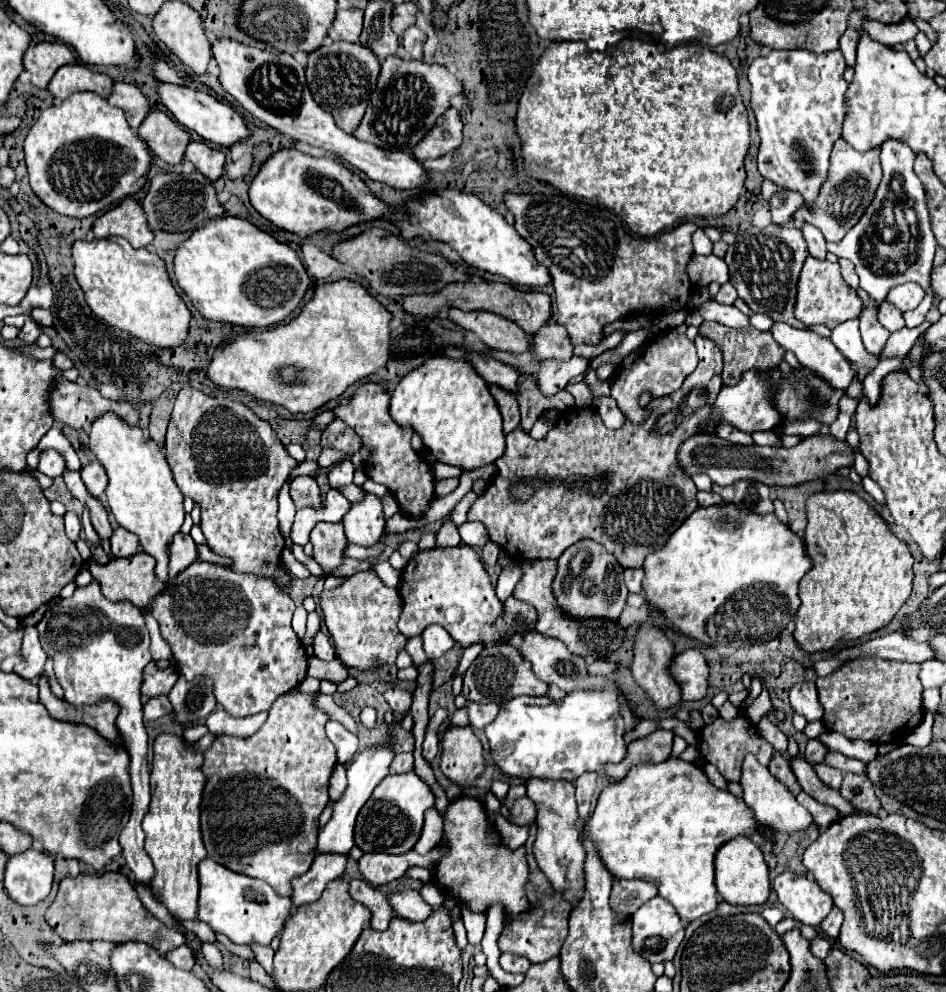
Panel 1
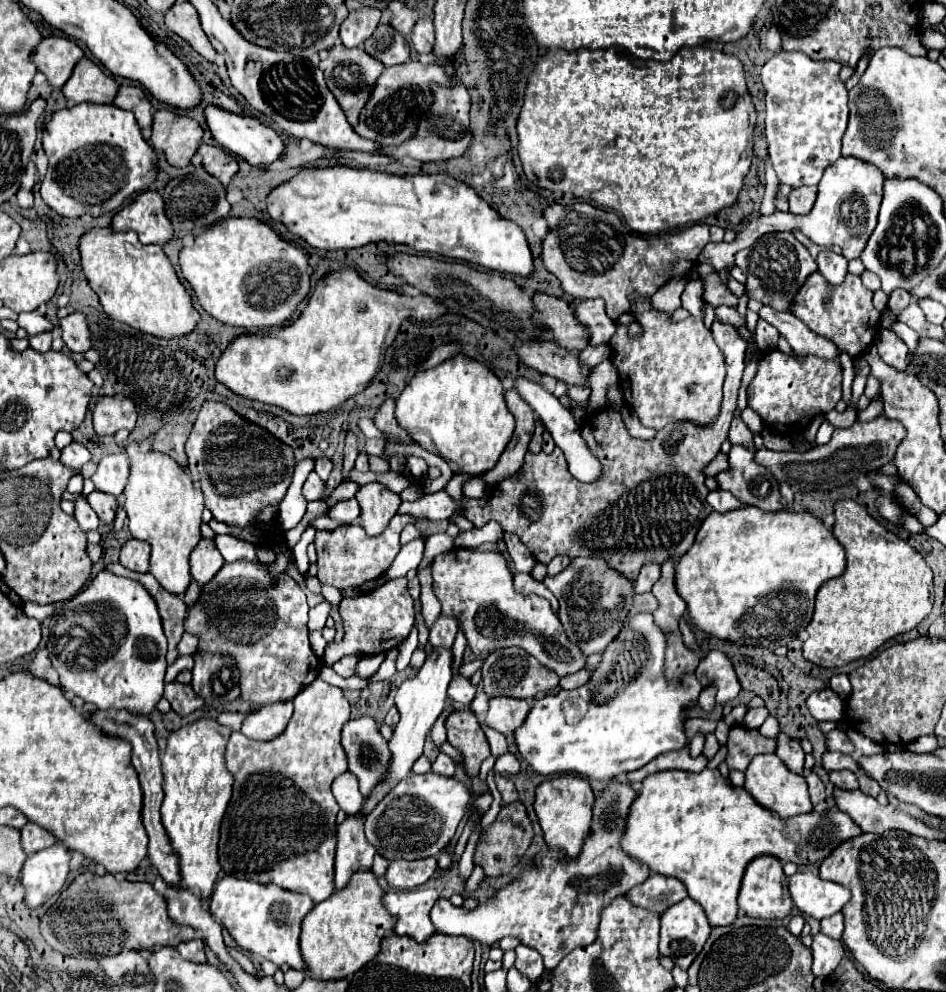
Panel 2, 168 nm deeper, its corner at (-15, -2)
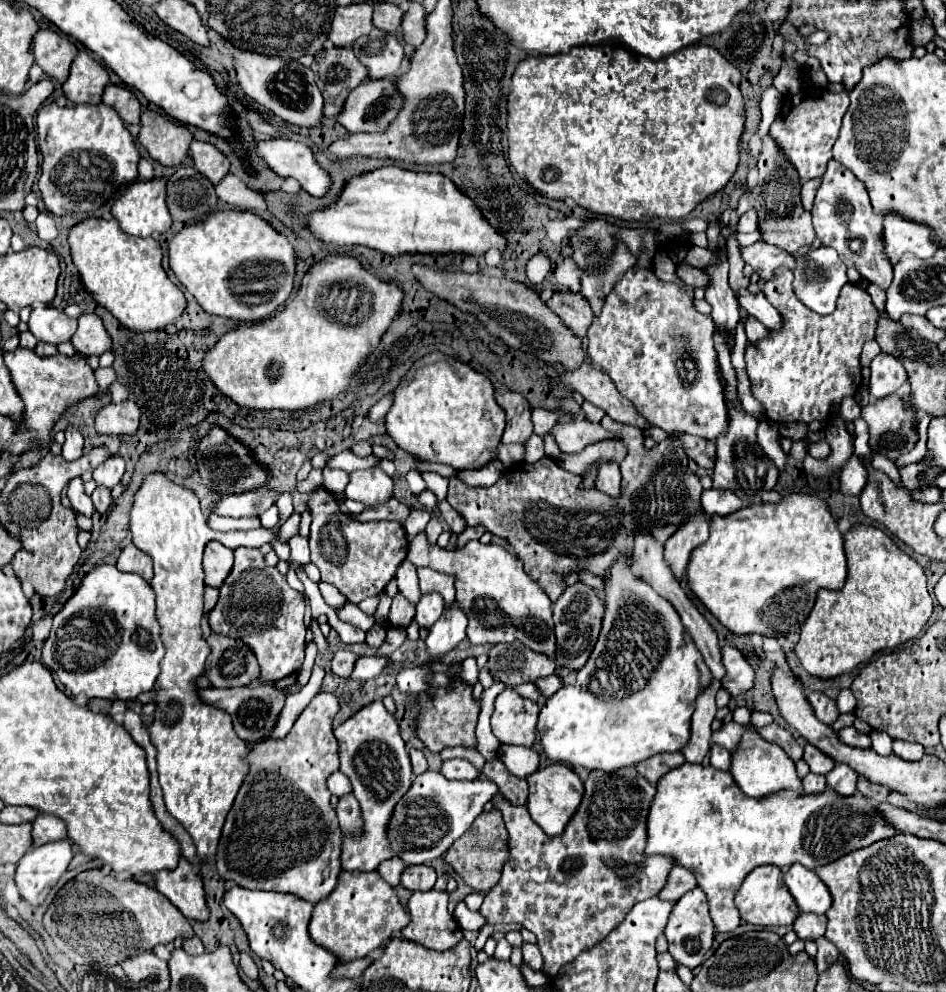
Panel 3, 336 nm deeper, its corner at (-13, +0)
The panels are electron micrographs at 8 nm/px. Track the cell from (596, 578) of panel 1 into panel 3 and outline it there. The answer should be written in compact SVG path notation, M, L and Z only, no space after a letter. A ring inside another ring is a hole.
M583 582L575 586L567 586L567 590L561 594L561 598L553 604L553 622L555 622L555 638L557 638L557 652L555 662L561 668L567 670L581 670L587 662L599 630L601 630L601 618L603 618L603 600L595 594L593 588L585 586Z

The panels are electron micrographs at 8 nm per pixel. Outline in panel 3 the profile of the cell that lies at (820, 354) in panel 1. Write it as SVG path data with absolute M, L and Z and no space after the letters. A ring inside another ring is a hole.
M739 290L737 292L737 298L739 298L739 304L751 314L755 316L761 324L765 324L769 330L771 328L781 328L783 320L779 316L779 312L765 300L765 296L759 292L759 294L751 294L749 290Z

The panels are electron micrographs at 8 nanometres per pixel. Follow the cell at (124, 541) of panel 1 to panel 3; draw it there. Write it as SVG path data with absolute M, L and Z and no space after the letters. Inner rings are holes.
M127 544L121 550L121 556L115 564L121 572L133 572L139 574L143 580L151 580L153 578L153 566L151 566L151 558L145 556L143 552L137 550L135 544Z

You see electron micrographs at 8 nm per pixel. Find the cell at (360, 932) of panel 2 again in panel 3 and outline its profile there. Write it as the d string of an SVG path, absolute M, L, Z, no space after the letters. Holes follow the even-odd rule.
M341 872L337 888L315 906L309 932L319 946L335 952L341 962L351 962L383 946L407 924L409 912L379 872Z

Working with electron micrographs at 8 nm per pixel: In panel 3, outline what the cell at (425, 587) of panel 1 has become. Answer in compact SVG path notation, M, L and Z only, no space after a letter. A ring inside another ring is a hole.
M419 532L407 552L407 560L415 566L429 566L457 578L457 604L469 618L467 638L473 644L497 644L521 640L535 652L553 656L555 632L551 618L551 600L543 588L525 574L521 560L497 544L467 542L459 550L447 550L429 544L427 534Z

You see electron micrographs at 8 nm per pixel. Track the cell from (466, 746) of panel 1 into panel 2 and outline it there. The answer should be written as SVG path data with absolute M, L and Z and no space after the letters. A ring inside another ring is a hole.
M465 710L465 712L453 712L447 718L445 726L447 726L449 744L463 754L465 774L469 778L475 778L479 774L481 762L491 754L489 742L481 724L477 722L471 710Z

